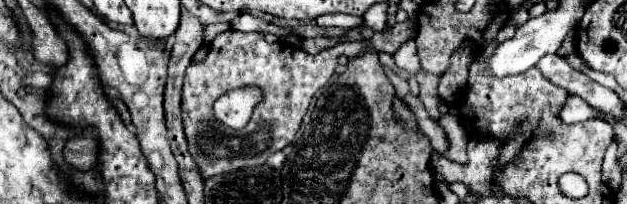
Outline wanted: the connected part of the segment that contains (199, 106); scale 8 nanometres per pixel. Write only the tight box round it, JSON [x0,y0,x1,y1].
[182,31,364,179]

